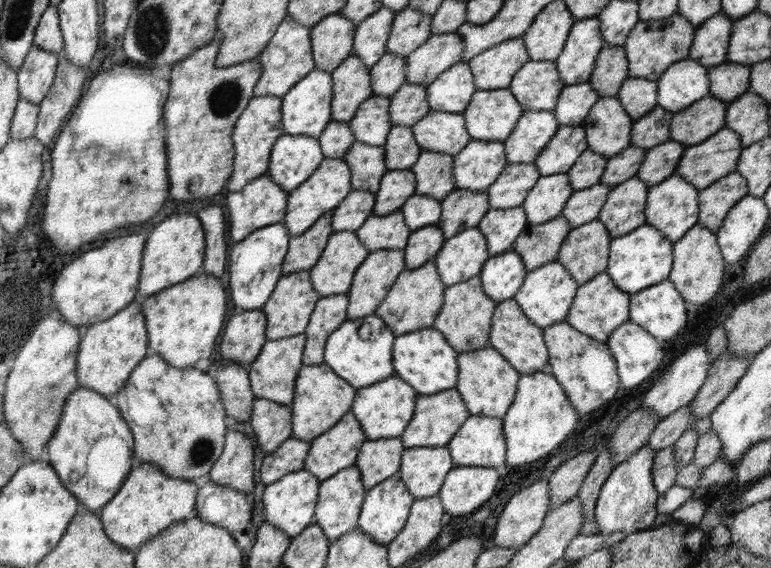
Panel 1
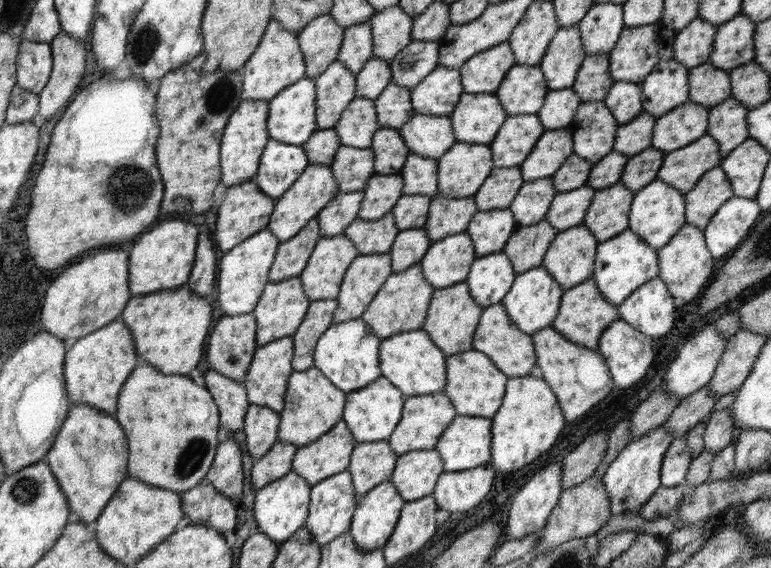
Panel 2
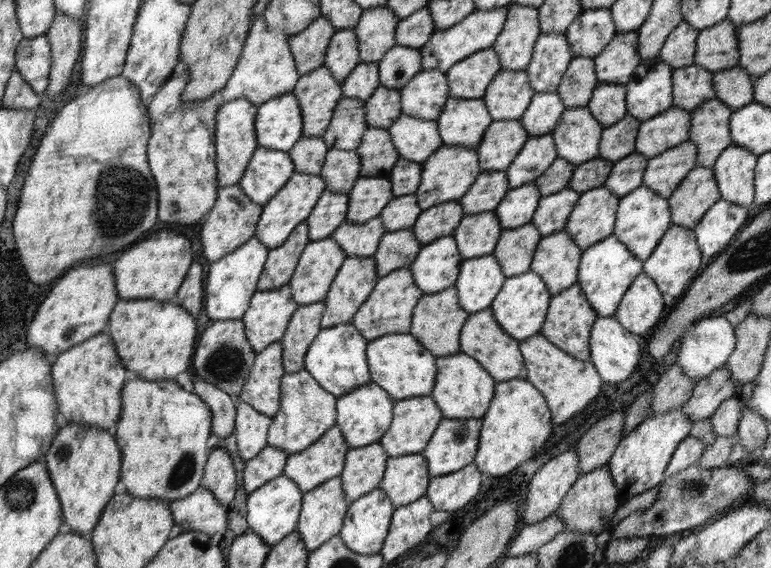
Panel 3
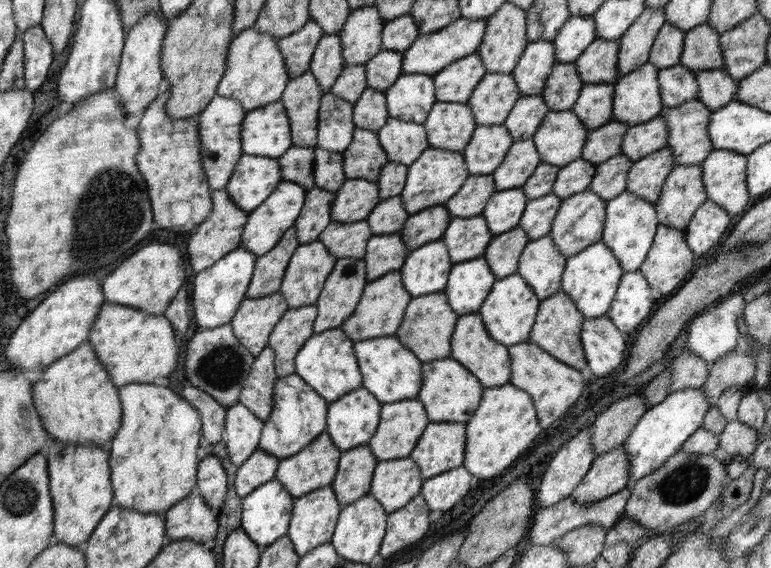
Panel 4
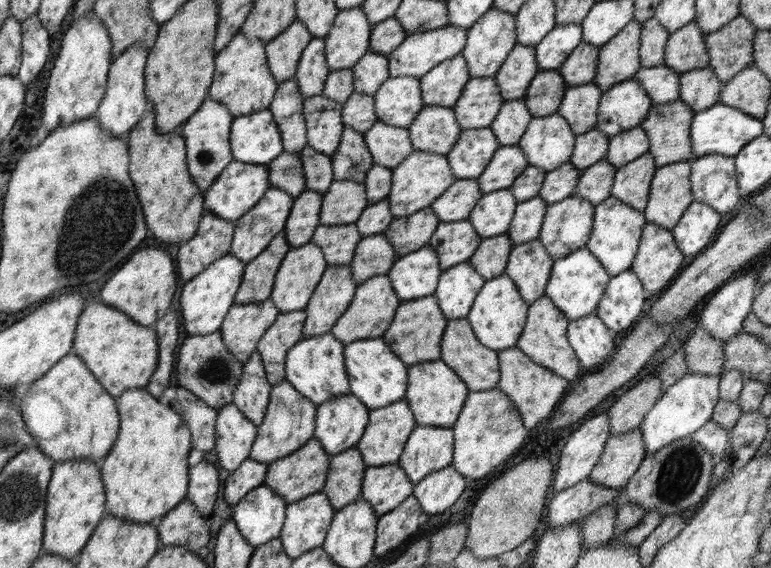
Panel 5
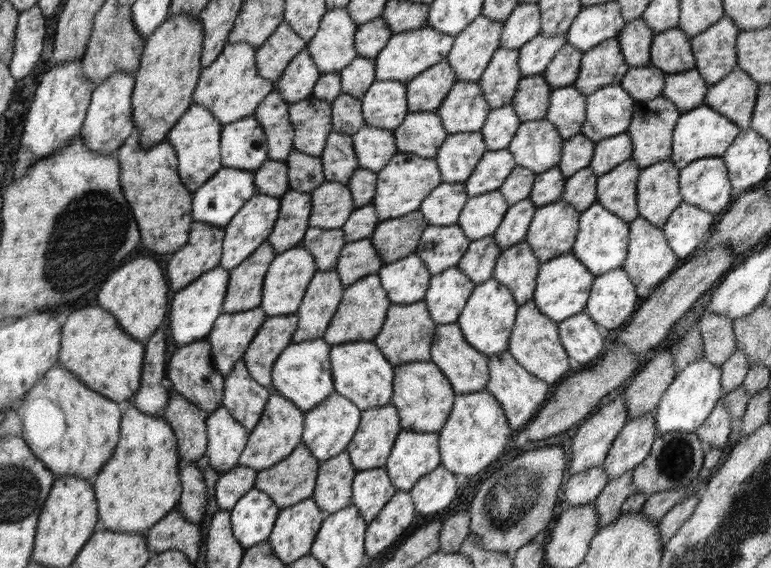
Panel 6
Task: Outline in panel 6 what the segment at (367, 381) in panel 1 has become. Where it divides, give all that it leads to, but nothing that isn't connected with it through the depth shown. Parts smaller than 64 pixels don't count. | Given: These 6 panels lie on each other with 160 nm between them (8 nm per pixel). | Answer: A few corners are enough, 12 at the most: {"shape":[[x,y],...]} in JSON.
{"shape":[[323,338],[291,343],[272,389],[307,413],[332,394]]}

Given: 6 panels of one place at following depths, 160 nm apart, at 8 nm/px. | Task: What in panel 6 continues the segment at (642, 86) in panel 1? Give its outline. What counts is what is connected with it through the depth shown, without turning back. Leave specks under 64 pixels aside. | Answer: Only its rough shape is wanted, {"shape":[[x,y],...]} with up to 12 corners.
{"shape":[[553,87],[545,119],[564,139],[581,132],[586,94]]}

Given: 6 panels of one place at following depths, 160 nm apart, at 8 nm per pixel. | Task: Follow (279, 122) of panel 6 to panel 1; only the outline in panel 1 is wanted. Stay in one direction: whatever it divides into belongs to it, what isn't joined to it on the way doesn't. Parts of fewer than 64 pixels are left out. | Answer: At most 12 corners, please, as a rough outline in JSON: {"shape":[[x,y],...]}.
{"shape":[[347,56],[331,73],[331,120],[373,94],[370,68]]}

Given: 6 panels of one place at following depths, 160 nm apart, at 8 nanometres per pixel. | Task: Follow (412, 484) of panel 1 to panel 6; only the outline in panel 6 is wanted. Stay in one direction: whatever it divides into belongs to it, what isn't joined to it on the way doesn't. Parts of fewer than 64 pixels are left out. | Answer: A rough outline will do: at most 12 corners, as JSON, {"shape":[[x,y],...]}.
{"shape":[[385,466],[357,471],[351,504],[369,523],[396,491]]}

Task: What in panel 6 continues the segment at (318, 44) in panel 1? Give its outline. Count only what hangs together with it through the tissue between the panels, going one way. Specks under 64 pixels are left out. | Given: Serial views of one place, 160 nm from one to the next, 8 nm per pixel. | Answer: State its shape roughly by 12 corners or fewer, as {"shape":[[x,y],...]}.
{"shape":[[286,21],[256,49],[258,74],[276,82],[306,46]]}

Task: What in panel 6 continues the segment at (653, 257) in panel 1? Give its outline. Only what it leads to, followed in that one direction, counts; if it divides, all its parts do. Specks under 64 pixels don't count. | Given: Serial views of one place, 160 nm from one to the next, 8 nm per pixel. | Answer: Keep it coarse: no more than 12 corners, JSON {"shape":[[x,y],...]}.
{"shape":[[570,250],[541,263],[533,301],[558,324],[585,311],[596,276]]}

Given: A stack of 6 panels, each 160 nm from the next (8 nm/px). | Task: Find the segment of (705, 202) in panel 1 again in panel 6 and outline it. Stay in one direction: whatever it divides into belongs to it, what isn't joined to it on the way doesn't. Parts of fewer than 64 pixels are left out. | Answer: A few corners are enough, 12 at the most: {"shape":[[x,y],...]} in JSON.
{"shape":[[670,159],[637,180],[637,211],[662,228],[683,201]]}

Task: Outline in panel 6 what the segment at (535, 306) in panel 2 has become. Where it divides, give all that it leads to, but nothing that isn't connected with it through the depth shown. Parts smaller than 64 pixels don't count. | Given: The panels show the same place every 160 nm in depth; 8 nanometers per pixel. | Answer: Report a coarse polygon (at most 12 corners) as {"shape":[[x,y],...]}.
{"shape":[[490,278],[474,287],[457,322],[486,357],[508,350],[518,308]]}

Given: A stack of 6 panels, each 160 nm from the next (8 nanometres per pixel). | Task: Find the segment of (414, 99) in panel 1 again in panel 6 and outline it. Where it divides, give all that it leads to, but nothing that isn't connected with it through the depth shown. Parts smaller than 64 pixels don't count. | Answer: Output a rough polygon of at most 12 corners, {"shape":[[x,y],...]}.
{"shape":[[361,99],[332,101],[332,130],[356,134],[365,125]]}

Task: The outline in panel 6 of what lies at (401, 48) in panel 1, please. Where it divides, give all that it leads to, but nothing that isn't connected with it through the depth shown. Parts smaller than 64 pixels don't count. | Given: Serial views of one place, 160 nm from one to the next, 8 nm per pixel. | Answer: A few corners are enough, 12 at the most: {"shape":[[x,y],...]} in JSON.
{"shape":[[345,8],[327,10],[306,46],[320,72],[357,57],[358,24]]}

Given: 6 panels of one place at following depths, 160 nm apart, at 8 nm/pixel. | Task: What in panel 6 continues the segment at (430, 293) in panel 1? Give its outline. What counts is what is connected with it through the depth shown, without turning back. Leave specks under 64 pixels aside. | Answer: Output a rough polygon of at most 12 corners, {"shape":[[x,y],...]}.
{"shape":[[379,273],[344,288],[323,340],[373,341],[392,302]]}

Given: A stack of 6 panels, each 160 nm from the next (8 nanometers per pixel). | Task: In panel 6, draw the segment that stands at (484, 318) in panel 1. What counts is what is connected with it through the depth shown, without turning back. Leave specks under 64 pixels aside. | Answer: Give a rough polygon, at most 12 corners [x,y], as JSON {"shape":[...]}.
{"shape":[[424,299],[392,303],[372,342],[394,367],[431,358]]}

